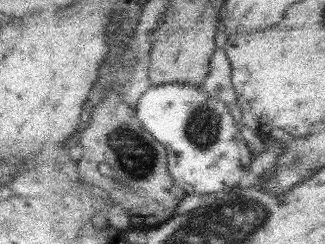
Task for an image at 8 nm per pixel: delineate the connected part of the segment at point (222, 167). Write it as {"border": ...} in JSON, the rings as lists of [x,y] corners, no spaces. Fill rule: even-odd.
{"border":[[[162,84],[150,86],[138,100],[136,118],[167,148],[175,183],[188,194],[210,195],[238,182],[250,170],[252,152],[236,126],[226,102],[210,98],[201,86]]]}

